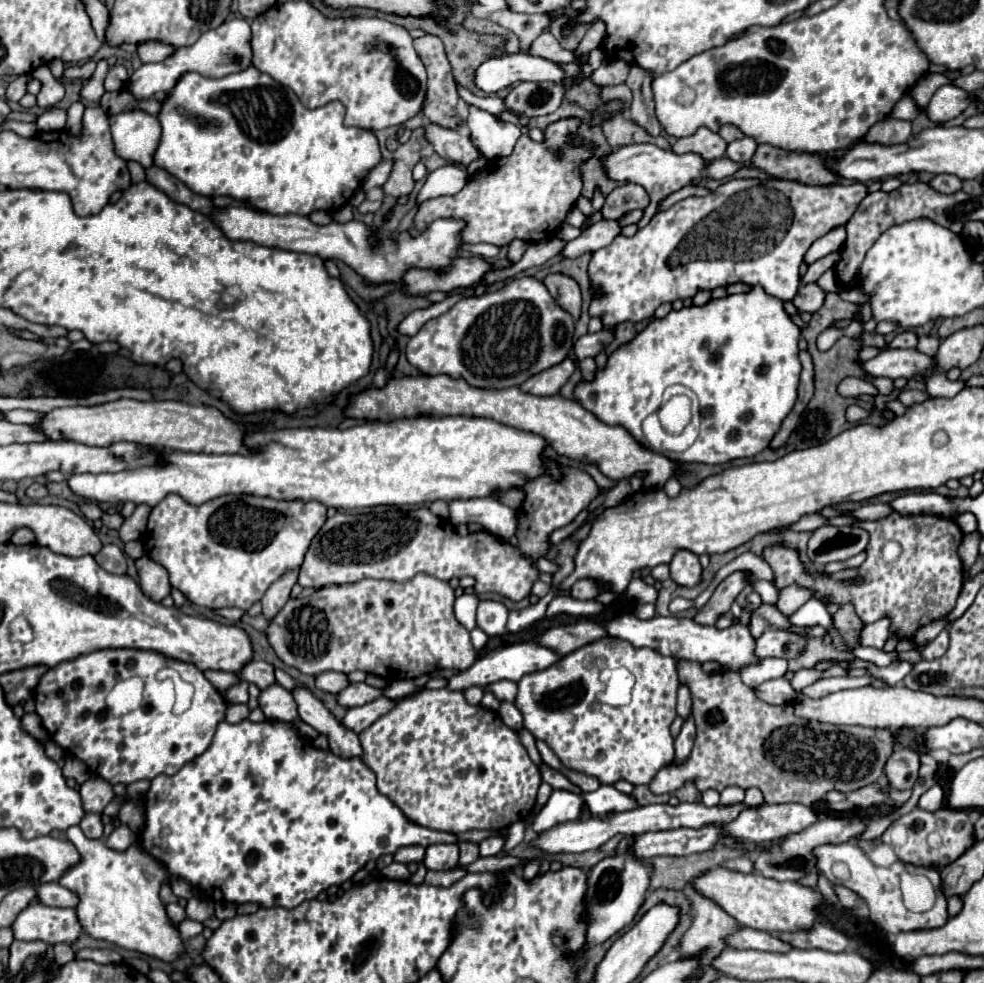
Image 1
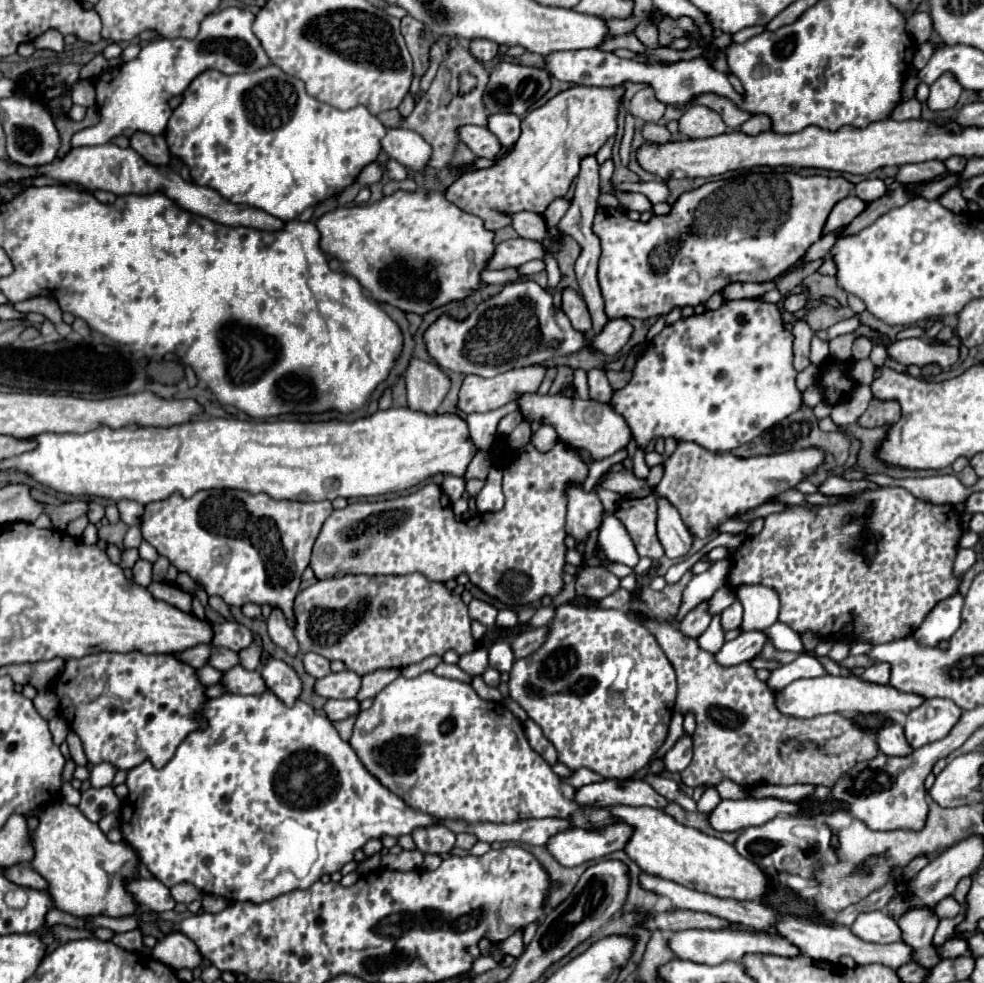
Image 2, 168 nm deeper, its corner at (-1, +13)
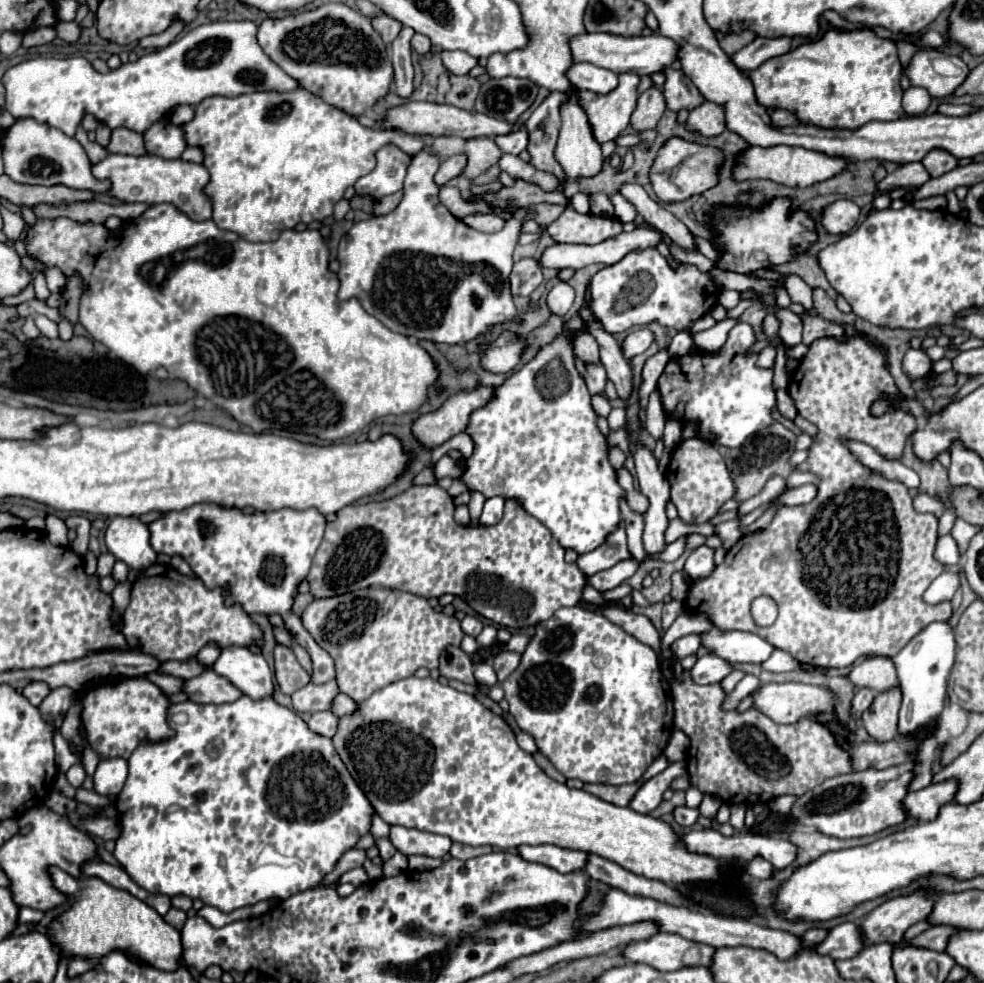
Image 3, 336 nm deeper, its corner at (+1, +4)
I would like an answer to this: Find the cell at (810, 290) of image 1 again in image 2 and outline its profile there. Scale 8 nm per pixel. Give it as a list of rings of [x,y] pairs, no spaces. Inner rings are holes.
[[[808,291],[790,293],[790,295],[786,297],[786,301],[784,301],[784,309],[796,313],[796,311],[800,311],[800,309],[806,305],[806,301],[808,301]]]

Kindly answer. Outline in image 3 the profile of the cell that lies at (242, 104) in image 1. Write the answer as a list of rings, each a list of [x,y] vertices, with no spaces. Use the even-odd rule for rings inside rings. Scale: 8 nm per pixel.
[[[306,90],[282,94],[252,92],[236,98],[212,96],[196,106],[194,120],[182,128],[186,132],[186,142],[190,146],[202,146],[204,150],[204,166],[210,172],[206,194],[212,198],[214,222],[218,228],[230,230],[252,242],[270,242],[276,240],[286,228],[330,218],[334,204],[344,196],[346,188],[352,186],[360,176],[374,170],[374,152],[378,148],[394,144],[410,156],[424,150],[422,138],[364,128],[350,114],[326,104],[322,98]]]

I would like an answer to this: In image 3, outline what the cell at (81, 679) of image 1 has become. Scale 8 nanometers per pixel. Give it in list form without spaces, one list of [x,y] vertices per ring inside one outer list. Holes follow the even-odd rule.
[[[130,678],[118,684],[104,684],[86,692],[82,724],[88,732],[88,742],[100,758],[128,758],[136,746],[150,738],[152,742],[170,738],[174,732],[168,726],[166,708],[170,706],[164,692],[144,678]]]

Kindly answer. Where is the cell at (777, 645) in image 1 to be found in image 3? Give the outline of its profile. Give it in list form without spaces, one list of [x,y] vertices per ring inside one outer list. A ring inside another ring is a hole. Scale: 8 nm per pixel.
[[[706,654],[706,656],[698,658],[694,668],[690,670],[690,678],[696,684],[714,684],[714,682],[720,682],[724,676],[728,676],[730,670],[732,670],[732,666],[726,660],[714,656],[714,654]]]

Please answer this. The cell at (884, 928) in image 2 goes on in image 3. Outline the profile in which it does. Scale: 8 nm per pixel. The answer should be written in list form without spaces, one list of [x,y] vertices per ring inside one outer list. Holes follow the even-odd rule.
[[[846,922],[846,924],[834,926],[832,930],[828,930],[828,936],[816,946],[816,952],[838,960],[838,958],[856,956],[864,946],[866,944],[864,944],[864,938],[860,934],[858,924]]]

